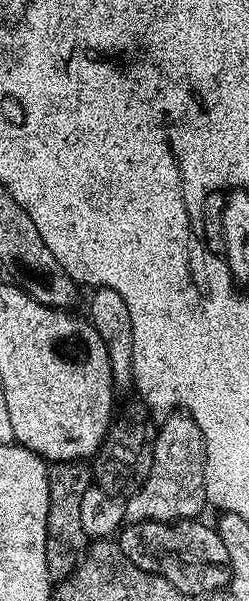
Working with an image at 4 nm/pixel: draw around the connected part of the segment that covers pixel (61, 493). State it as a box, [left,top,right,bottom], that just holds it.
[45,460,93,582]

